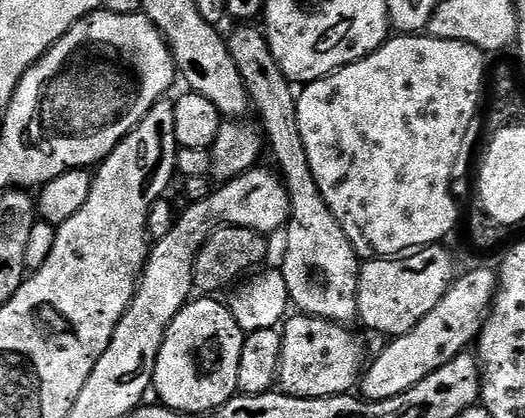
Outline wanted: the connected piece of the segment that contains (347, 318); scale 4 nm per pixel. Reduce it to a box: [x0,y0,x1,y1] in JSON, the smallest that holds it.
[225,24,360,323]

